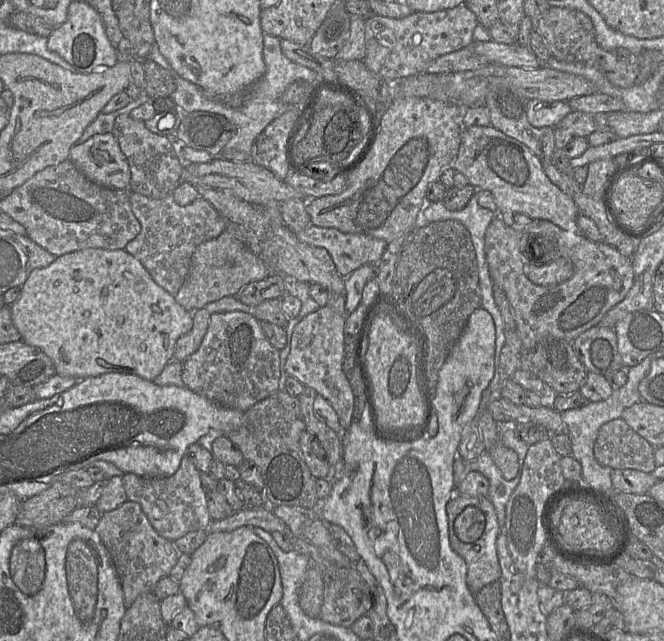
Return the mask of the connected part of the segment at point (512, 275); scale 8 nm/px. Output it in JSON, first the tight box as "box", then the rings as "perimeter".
{"box":[485,214,634,354],"perimeter":[[[516,214],[516,223],[507,225],[498,215],[488,226],[485,233],[485,254],[493,284],[500,287],[512,306],[516,330],[521,338],[521,354],[534,349],[544,339],[564,339],[572,341],[579,334],[599,324],[604,315],[621,302],[630,291],[634,273],[632,259],[623,256],[614,246],[604,242],[594,242],[580,233],[571,233],[562,228],[555,228],[555,238],[561,256],[569,257],[574,264],[574,274],[568,280],[555,285],[536,285],[524,273],[521,260],[520,231],[532,221],[524,214]]]}

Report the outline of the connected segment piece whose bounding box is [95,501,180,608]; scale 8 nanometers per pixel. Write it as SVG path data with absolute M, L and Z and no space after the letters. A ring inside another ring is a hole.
M126 501L118 508L102 514L95 531L112 558L123 589L126 608L138 596L154 592L158 581L170 575L180 556L174 542L156 532L136 502Z

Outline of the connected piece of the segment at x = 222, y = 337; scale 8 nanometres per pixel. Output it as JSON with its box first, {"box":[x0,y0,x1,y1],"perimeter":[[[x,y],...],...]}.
{"box":[182,311,280,412],"perimeter":[[[243,311],[213,313],[200,347],[183,362],[182,380],[206,399],[246,412],[279,387],[280,356],[263,332],[260,321]]]}

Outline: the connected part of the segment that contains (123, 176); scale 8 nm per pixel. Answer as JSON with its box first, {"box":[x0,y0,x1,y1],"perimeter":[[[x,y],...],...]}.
{"box":[69,134,130,188],"perimeter":[[[96,134],[81,144],[73,145],[69,159],[92,182],[107,188],[130,188],[128,160],[116,137]]]}

